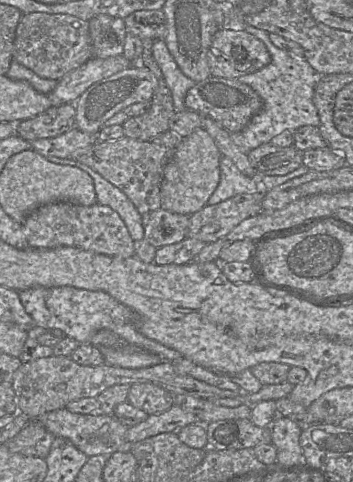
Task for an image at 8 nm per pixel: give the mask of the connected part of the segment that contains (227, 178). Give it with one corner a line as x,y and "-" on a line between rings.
228,157
220,159
220,180
217,188
207,201
207,205
215,205
238,194
261,191
258,177
242,174

